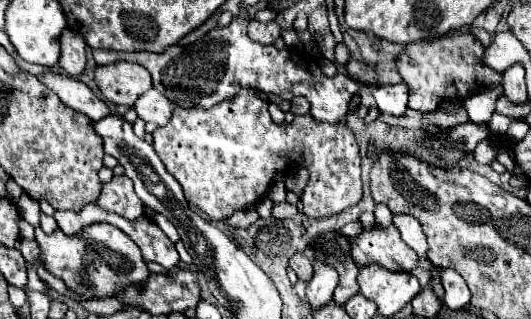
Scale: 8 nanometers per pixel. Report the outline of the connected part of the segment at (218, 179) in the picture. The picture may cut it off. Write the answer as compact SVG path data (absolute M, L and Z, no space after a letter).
M240 90L232 102L220 102L210 110L204 108L174 108L170 122L164 128L156 128L154 148L160 154L166 170L184 188L188 202L198 206L210 220L228 220L232 212L254 206L268 192L274 176L284 168L306 166L310 170L310 182L304 188L302 204L304 214L310 218L334 216L362 198L360 182L360 152L354 134L346 124L320 124L310 114L294 118L292 124L274 124L268 112L268 104L258 98L254 90Z

